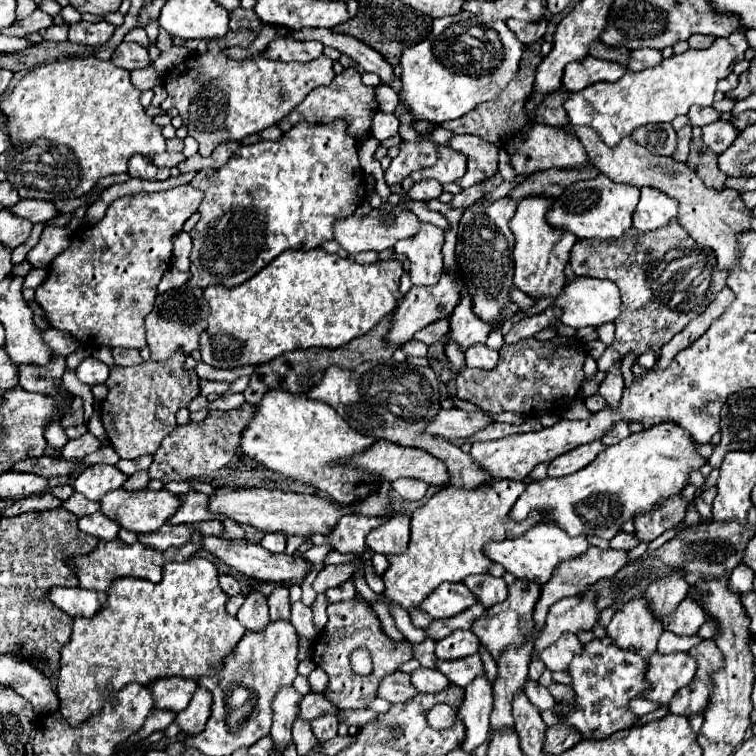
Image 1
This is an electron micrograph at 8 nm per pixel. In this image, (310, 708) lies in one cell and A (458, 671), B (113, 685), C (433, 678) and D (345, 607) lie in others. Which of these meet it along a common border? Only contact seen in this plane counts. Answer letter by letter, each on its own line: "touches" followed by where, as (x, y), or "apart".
A: apart
B: apart
C: apart
D: touches (331, 702)

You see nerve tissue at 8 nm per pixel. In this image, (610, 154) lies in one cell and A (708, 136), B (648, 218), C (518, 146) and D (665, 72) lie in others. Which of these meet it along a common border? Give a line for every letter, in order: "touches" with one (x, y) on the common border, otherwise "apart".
A: apart
B: touches (666, 194)
C: touches (583, 147)
D: touches (599, 136)

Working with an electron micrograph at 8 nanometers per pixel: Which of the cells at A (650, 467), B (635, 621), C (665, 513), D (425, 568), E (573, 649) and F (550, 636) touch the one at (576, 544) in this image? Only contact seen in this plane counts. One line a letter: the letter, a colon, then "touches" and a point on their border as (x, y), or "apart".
A: touches (564, 530)
B: apart
C: apart
D: touches (488, 543)
E: apart
F: apart

